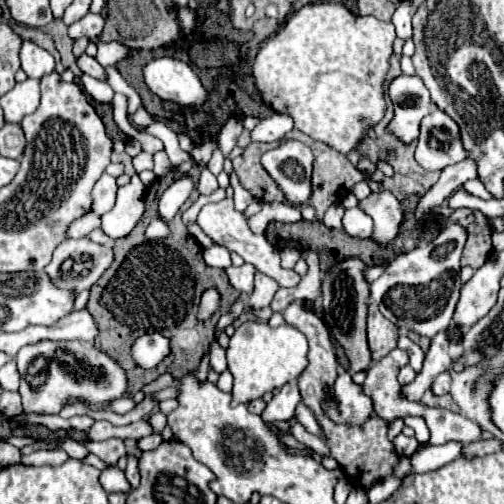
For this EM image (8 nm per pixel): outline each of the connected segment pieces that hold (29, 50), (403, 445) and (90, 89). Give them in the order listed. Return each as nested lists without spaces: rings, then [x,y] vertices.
[[[23,41],[23,47],[21,47],[21,67],[23,67],[23,71],[29,77],[41,79],[41,77],[45,77],[45,75],[55,71],[55,59],[53,59],[51,53],[47,53],[37,43]]]
[[[397,435],[397,437],[393,439],[393,445],[395,445],[395,451],[397,451],[399,455],[405,455],[405,457],[413,455],[413,453],[417,451],[417,447],[419,447],[417,439],[415,439],[415,437],[407,437],[407,435]]]
[[[83,75],[83,77],[81,77],[81,85],[83,85],[85,93],[93,97],[93,101],[97,101],[97,103],[111,103],[111,101],[113,101],[113,95],[115,95],[115,93],[113,93],[113,89],[111,89],[107,83],[95,81],[95,79]]]

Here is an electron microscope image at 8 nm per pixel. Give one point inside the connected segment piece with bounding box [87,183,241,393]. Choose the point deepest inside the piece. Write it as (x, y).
(152, 286)

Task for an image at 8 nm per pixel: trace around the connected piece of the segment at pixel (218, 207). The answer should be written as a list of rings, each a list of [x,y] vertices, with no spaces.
[[[225,197],[217,203],[207,203],[201,207],[199,217],[197,217],[197,225],[203,229],[205,235],[209,235],[217,245],[227,247],[229,251],[241,255],[245,259],[245,263],[251,263],[259,273],[265,273],[269,277],[273,277],[281,287],[295,287],[299,283],[299,275],[293,269],[283,269],[281,267],[281,259],[279,259],[279,251],[267,243],[265,235],[255,235],[249,225],[247,219],[243,217],[243,213],[235,211],[233,207],[233,197]]]

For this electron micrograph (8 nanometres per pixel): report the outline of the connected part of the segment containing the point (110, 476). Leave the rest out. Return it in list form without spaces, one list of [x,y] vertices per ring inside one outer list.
[[[109,467],[101,473],[101,485],[107,493],[129,493],[131,485],[125,479],[125,473],[117,467]]]

